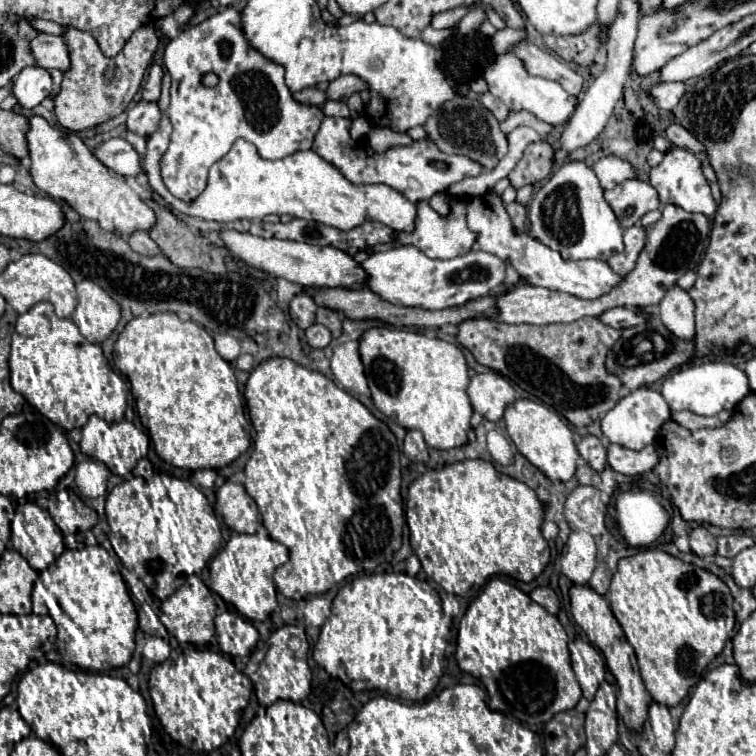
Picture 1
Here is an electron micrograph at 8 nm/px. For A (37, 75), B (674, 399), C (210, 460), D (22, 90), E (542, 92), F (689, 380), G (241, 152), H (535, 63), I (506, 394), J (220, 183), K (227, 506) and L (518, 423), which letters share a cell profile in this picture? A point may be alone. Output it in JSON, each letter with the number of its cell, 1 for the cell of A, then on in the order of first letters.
{"A":1,"B":2,"C":3,"D":1,"E":4,"F":2,"G":5,"H":6,"I":7,"J":5,"K":8,"L":9}

